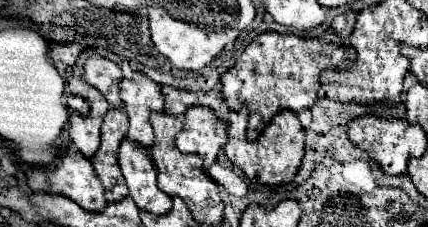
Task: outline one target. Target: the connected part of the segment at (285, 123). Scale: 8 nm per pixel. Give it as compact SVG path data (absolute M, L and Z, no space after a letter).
M246 109L238 113L228 111L222 115L222 119L228 119L228 143L224 147L226 157L232 161L232 165L240 167L250 181L256 181L262 185L286 185L294 181L304 157L304 129L296 113L282 111L280 115L276 115L270 121L270 125L264 129L260 139L252 143L246 141L246 121L248 121Z

